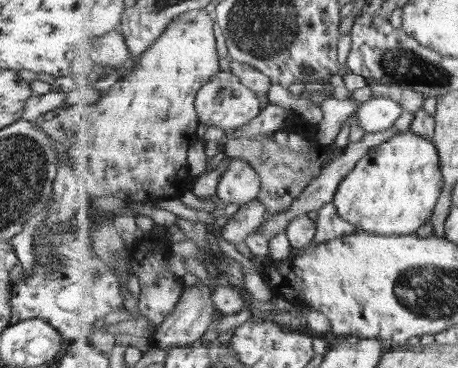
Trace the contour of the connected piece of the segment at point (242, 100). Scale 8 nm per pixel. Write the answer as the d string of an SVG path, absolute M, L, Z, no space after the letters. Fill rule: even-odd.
M220 71L198 92L195 104L197 105L200 121L206 127L208 125L214 125L230 133L238 129L238 127L246 125L254 117L258 117L266 109L266 105L270 104L270 101L268 101L266 96L258 95L252 89L244 87L234 74L228 73L228 71Z

